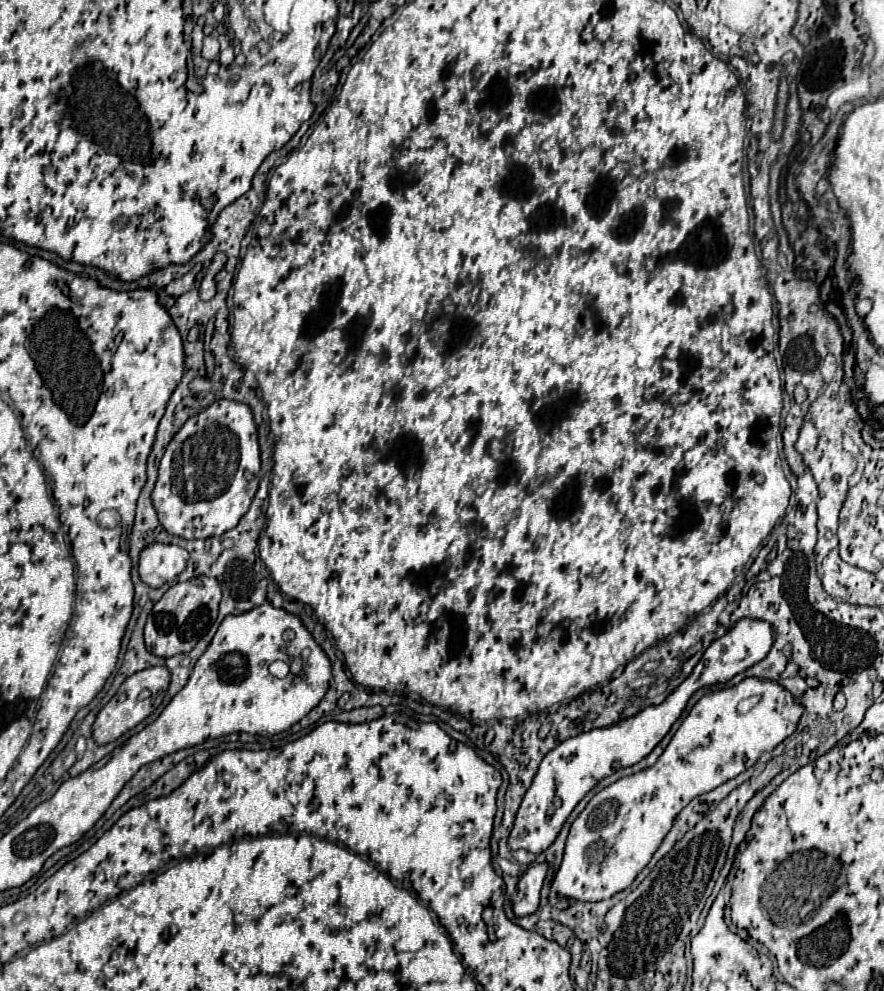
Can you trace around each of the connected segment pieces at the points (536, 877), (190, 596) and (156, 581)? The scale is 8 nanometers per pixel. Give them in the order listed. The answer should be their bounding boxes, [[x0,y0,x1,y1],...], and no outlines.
[[513,863,547,917],[145,577,221,657],[139,543,189,587]]

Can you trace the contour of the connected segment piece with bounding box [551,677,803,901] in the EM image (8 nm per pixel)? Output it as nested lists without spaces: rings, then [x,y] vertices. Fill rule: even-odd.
[[[747,677],[731,689],[719,689],[719,691],[711,691],[703,695],[695,703],[695,707],[689,711],[689,717],[683,719],[671,743],[667,745],[667,749],[663,751],[663,755],[657,759],[653,767],[647,767],[635,775],[627,775],[625,779],[621,777],[619,781],[601,789],[597,795],[593,795],[587,807],[571,823],[565,851],[563,851],[563,861],[561,861],[559,871],[555,873],[551,889],[557,895],[563,895],[575,901],[601,901],[629,887],[633,879],[637,877],[637,873],[649,863],[649,859],[661,845],[663,837],[671,829],[675,815],[693,797],[713,791],[721,783],[753,767],[755,761],[765,751],[771,751],[775,745],[779,745],[783,739],[787,739],[795,731],[801,713],[803,713],[801,703],[795,703],[795,697],[783,685],[775,681],[761,681],[757,677]],[[745,695],[749,697],[761,695],[761,699],[747,713],[739,713],[737,705],[745,699]]]

